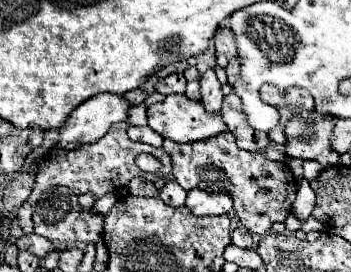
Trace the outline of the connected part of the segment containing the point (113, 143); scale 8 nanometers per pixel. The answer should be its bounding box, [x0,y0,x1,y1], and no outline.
[17,123,171,235]

